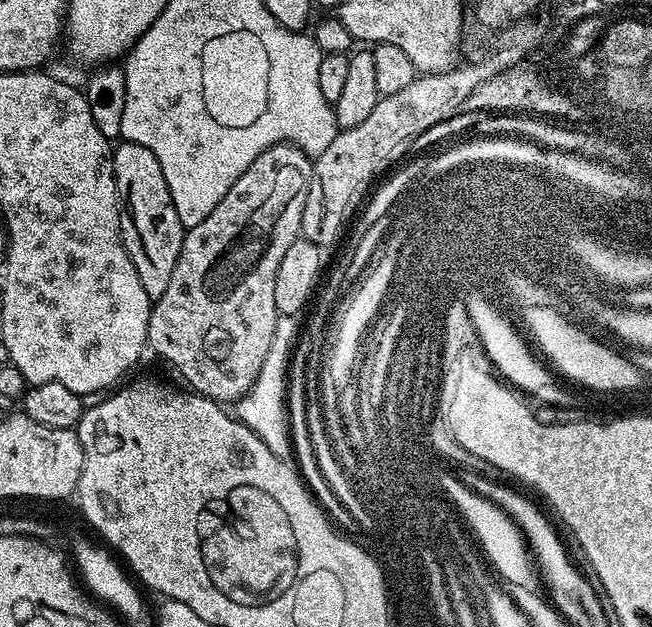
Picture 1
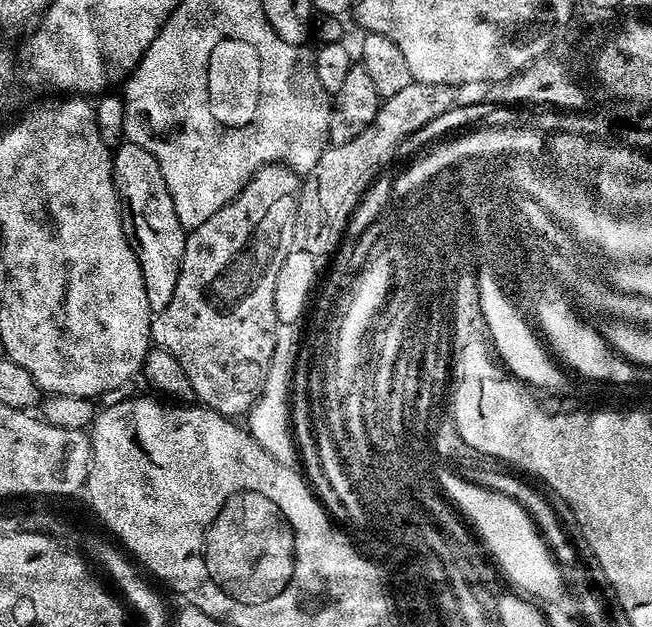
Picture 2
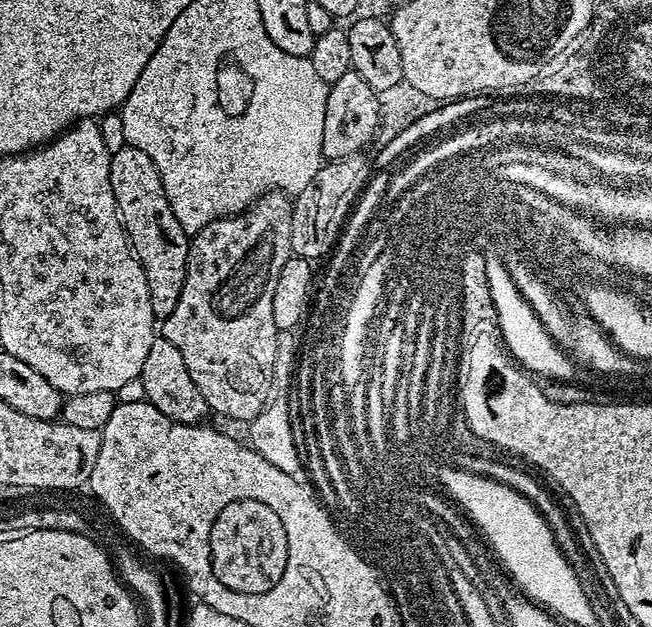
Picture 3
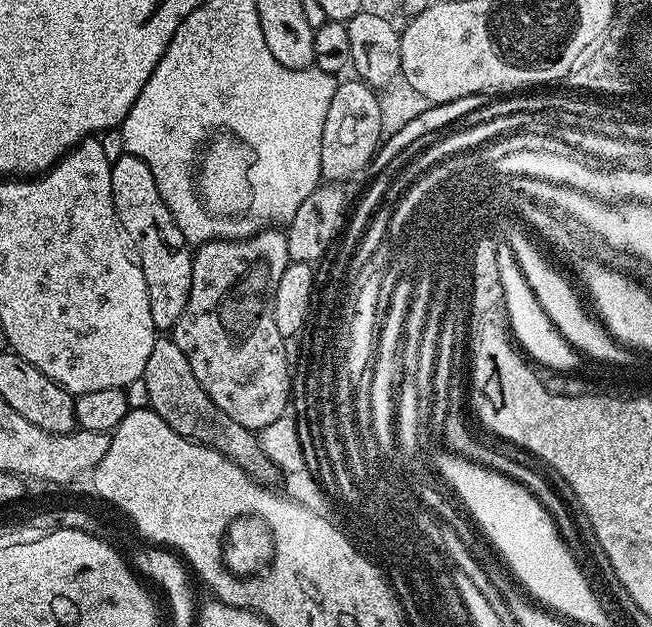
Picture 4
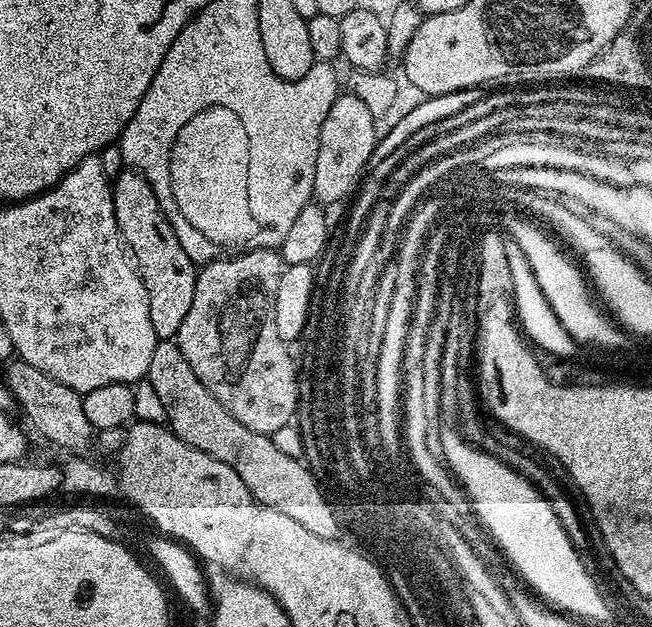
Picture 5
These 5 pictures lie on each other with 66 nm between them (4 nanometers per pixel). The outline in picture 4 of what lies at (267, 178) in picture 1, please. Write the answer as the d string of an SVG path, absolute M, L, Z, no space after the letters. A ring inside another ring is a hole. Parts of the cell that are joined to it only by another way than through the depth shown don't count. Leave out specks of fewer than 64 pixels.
M263 230L254 236L240 240L206 241L205 244L199 245L195 249L192 258L192 285L190 286L190 298L186 302L186 310L182 310L182 318L178 318L176 325L170 329L170 339L176 343L178 350L182 350L182 354L186 354L186 362L190 362L190 370L194 370L194 378L198 378L202 390L206 390L206 394L210 394L214 406L218 406L218 410L230 414L230 418L234 418L234 422L246 426L249 430L259 430L270 426L270 422L274 422L289 411L288 395L291 394L292 388L294 389L294 380L290 375L290 366L288 370L288 352L284 349L286 338L278 330L278 322L274 322L274 294L278 290L278 282L289 263L288 237L280 230Z

